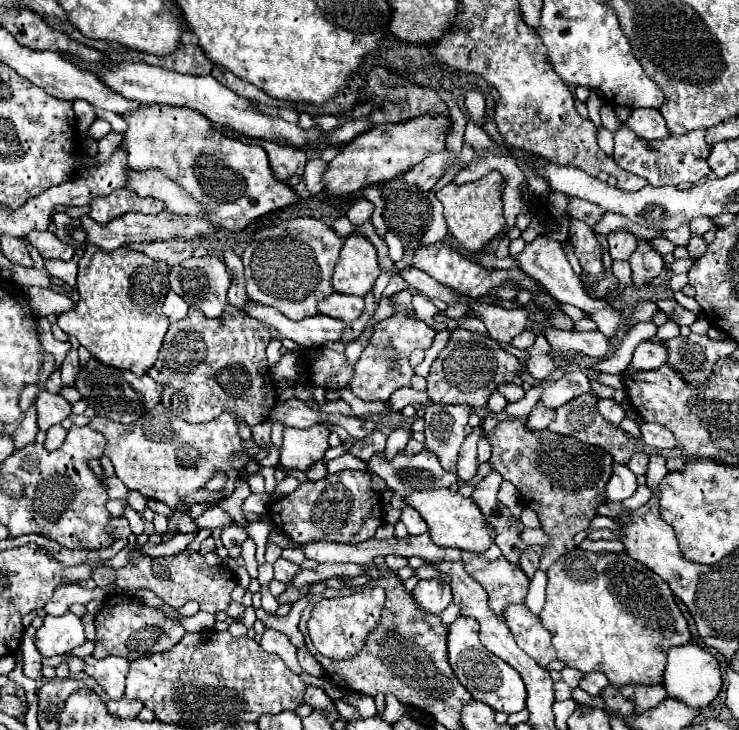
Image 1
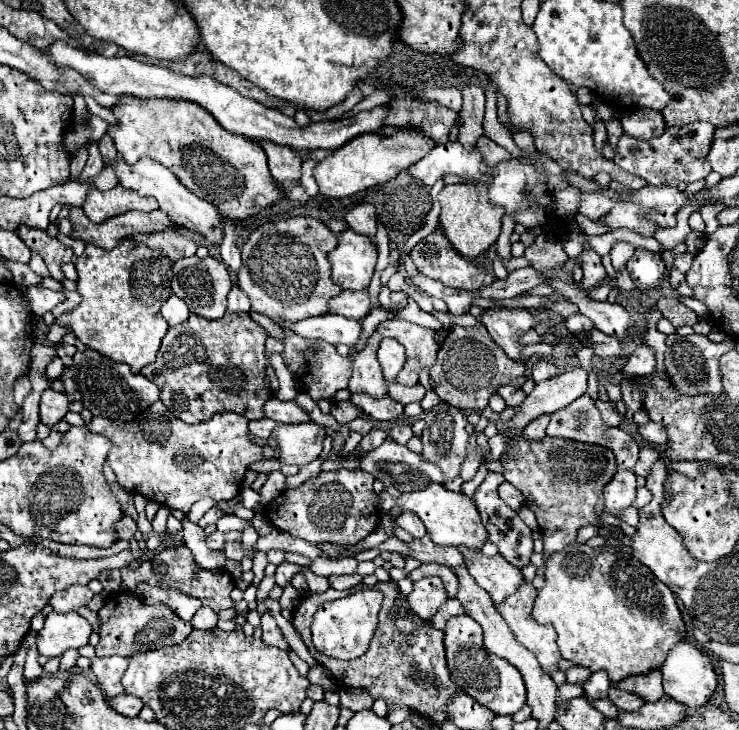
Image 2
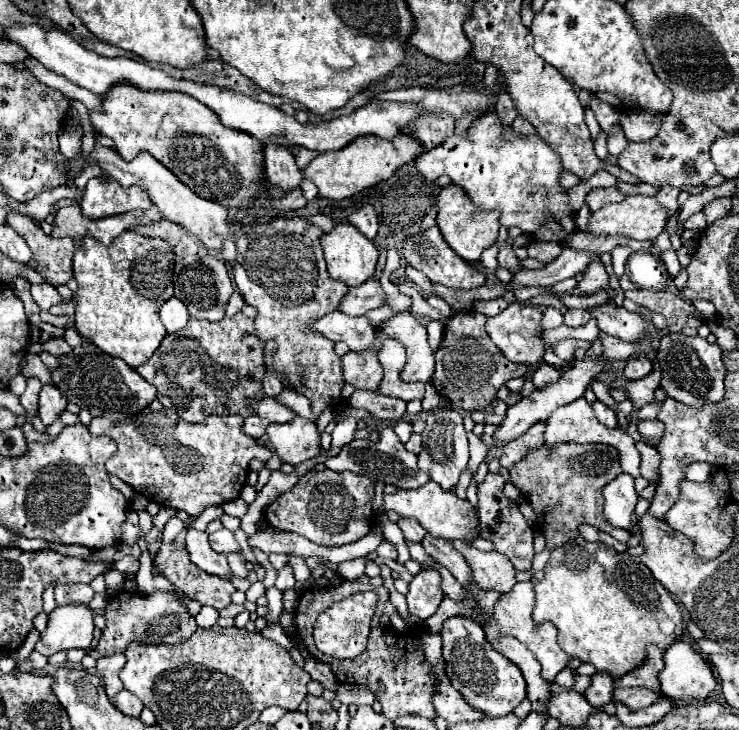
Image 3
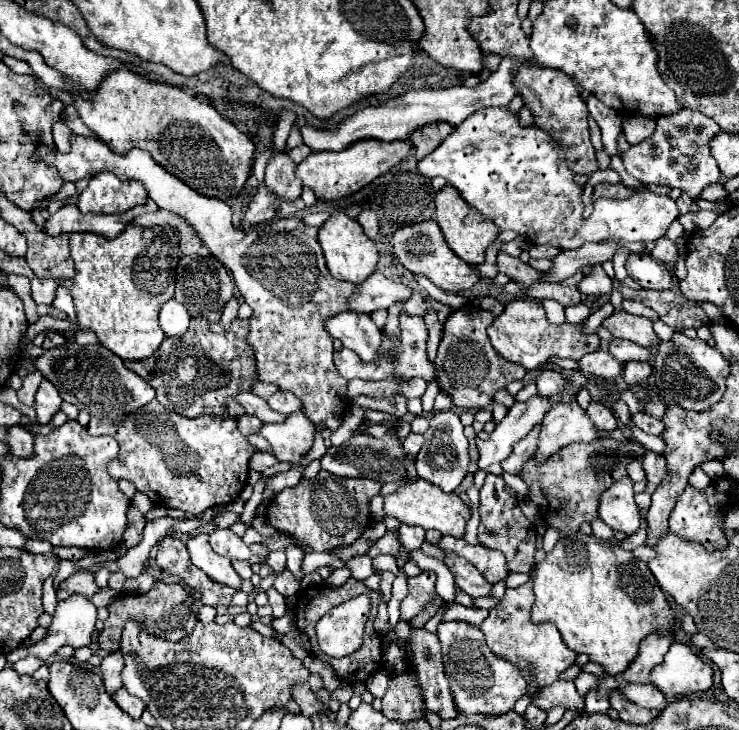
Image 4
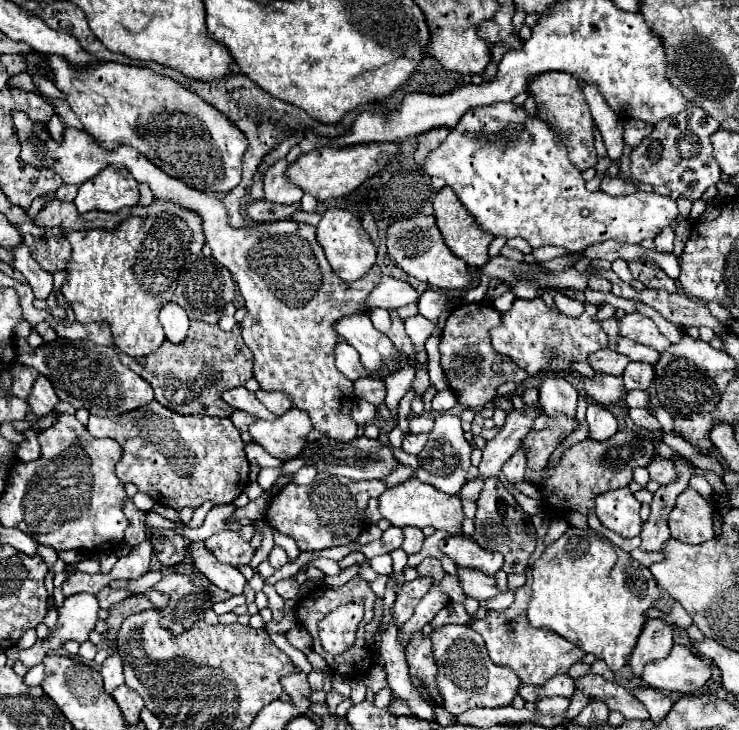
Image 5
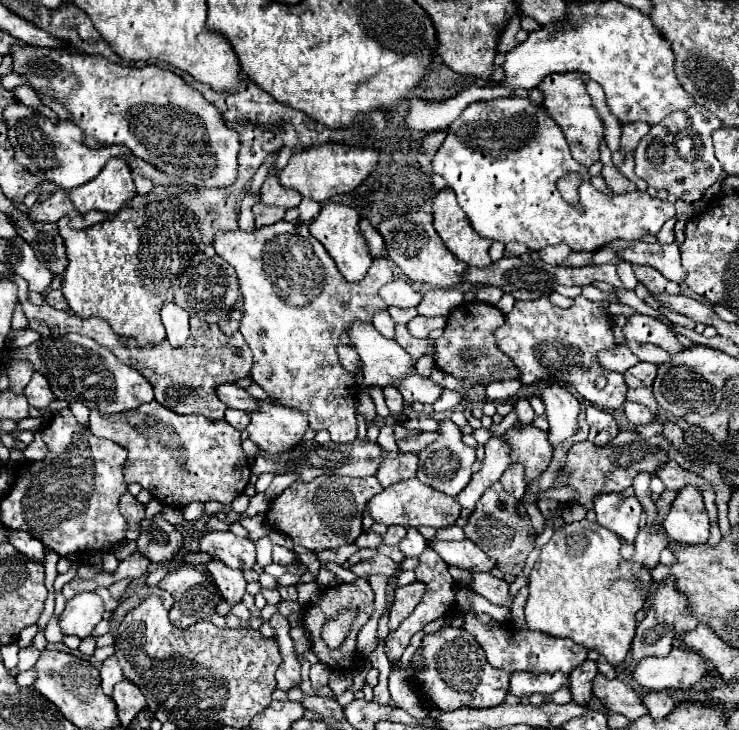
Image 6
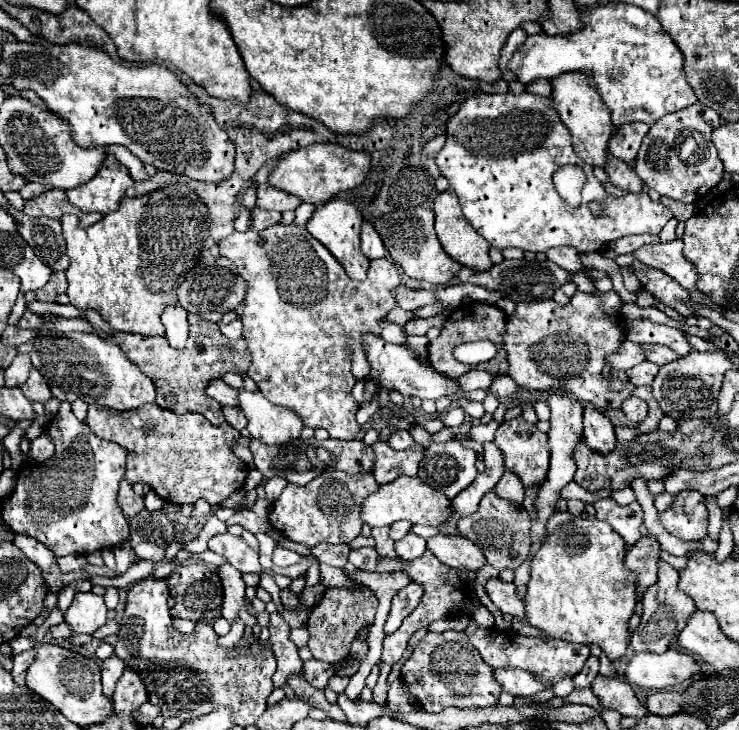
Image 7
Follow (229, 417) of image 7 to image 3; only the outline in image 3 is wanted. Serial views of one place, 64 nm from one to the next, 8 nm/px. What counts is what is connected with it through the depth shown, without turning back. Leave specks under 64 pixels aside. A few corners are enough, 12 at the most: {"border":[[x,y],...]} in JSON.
{"border":[[248,416],[244,432],[252,438],[266,436],[270,422],[258,416]]}

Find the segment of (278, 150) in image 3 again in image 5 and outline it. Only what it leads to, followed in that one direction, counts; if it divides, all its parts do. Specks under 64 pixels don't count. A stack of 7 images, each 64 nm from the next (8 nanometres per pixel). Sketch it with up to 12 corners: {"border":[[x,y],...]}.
{"border":[[286,158],[264,174],[264,198],[294,204],[302,188],[286,176]]}

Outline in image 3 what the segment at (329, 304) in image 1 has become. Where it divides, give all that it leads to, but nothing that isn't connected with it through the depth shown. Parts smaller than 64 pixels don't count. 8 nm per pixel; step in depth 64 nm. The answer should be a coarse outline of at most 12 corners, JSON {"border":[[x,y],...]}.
{"border":[[374,278],[350,288],[340,312],[364,316],[384,302]]}

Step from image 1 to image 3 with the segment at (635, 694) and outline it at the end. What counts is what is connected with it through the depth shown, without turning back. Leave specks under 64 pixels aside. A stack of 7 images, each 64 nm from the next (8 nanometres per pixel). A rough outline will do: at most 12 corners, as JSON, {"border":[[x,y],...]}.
{"border":[[648,648],[640,668],[618,678],[616,688],[660,692],[660,648]]}

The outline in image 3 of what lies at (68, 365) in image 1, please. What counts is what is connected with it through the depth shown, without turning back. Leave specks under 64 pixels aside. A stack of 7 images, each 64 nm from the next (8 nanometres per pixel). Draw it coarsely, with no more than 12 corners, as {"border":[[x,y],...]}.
{"border":[[64,338],[44,342],[44,350],[64,356],[72,346]]}

